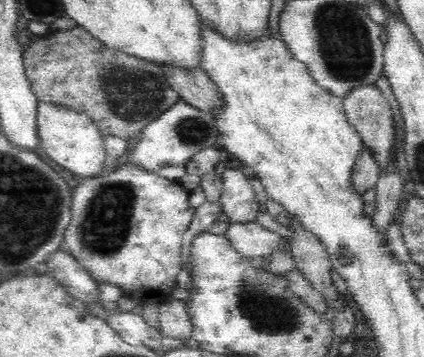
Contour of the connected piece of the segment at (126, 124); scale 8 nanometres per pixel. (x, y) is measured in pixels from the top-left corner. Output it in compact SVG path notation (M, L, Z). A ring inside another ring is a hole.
M82 27L68 32L55 31L46 38L40 37L39 41L26 45L23 49L22 62L24 76L29 81L36 99L89 115L103 136L116 135L133 142L142 135L143 127L146 127L150 120L181 100L167 82L163 67L118 50L111 50Z

